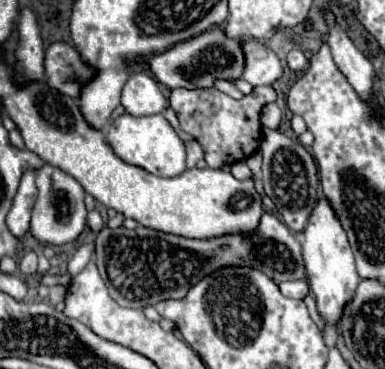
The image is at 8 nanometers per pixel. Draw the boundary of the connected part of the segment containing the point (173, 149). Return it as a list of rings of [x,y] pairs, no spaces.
[[[121,114],[115,120],[111,120],[105,138],[107,144],[123,162],[139,166],[155,176],[179,176],[181,172],[185,172],[185,146],[163,114],[153,116]]]

